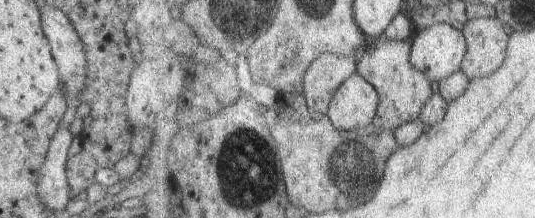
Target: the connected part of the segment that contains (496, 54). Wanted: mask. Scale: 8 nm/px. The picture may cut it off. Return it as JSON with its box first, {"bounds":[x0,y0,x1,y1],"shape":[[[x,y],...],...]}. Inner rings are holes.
{"bounds":[463,17,511,80],"shape":[[[499,17],[471,19],[465,26],[469,54],[463,71],[474,80],[496,74],[508,60],[511,35]]]}

